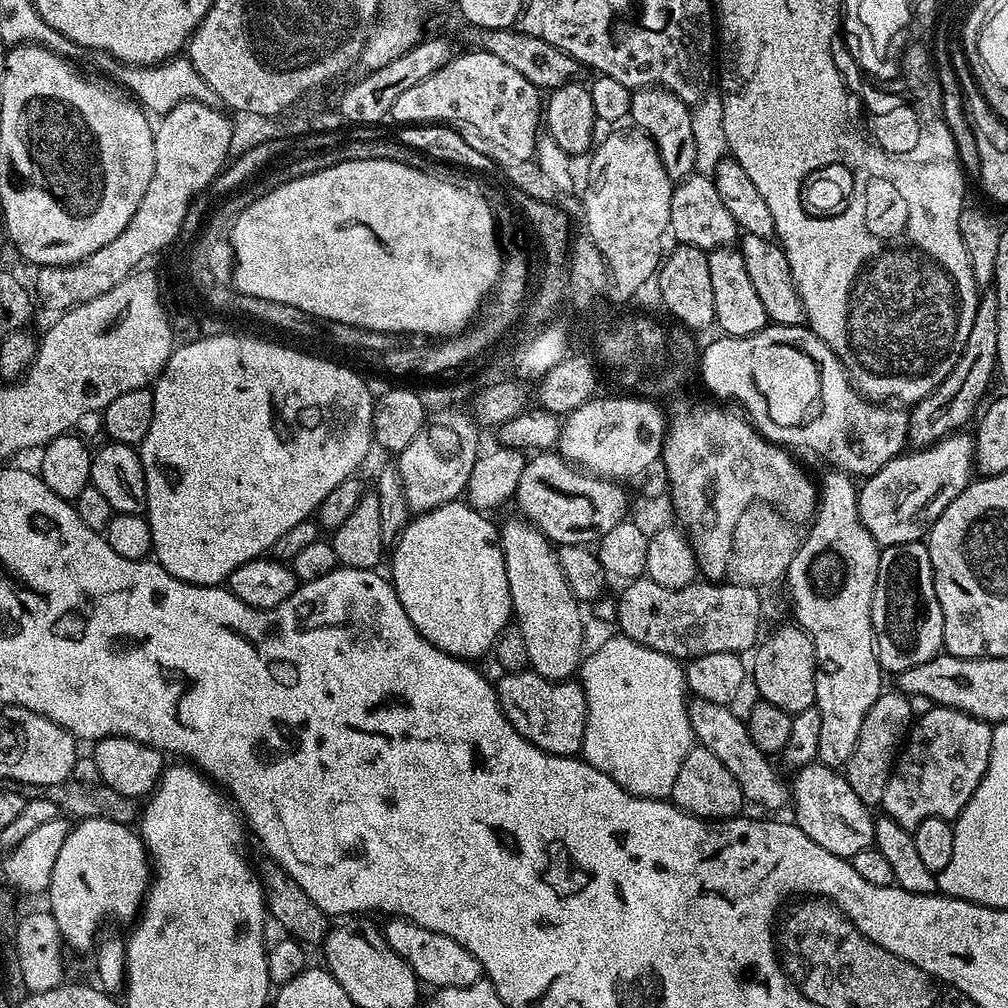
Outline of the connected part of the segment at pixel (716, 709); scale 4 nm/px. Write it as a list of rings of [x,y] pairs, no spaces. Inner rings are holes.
[[[693,699],[688,706],[688,717],[692,727],[695,743],[701,748],[710,750],[714,758],[722,761],[722,766],[734,774],[738,786],[742,790],[745,801],[749,805],[757,804],[765,808],[765,813],[776,814],[779,808],[789,807],[790,788],[784,785],[782,777],[776,773],[776,768],[771,764],[769,753],[758,750],[748,733],[747,723],[740,720],[732,713],[733,709],[727,704],[715,704],[705,700]]]

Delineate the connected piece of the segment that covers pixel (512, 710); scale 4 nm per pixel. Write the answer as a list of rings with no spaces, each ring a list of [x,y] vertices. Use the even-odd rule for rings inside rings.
[[[531,670],[504,672],[501,677],[501,680],[497,679],[494,684],[500,709],[502,714],[506,714],[510,726],[514,726],[514,730],[518,730],[518,734],[522,734],[526,742],[555,756],[575,757],[583,749],[588,711],[586,710],[586,694],[579,682],[572,678],[561,681],[547,680]]]

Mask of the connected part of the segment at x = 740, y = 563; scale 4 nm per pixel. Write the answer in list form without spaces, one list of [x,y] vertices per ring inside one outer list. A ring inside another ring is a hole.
[[[751,508],[751,513],[739,518],[734,526],[731,572],[737,583],[757,590],[764,590],[775,580],[783,581],[798,547],[798,535],[784,516],[774,516],[768,508]]]

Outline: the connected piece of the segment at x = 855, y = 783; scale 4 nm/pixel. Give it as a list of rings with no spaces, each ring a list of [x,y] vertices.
[[[899,690],[891,691],[881,691],[874,706],[870,706],[865,720],[862,721],[854,754],[850,754],[846,765],[850,787],[869,806],[879,806],[882,802],[882,794],[886,794],[886,782],[890,778],[892,767],[896,765],[897,755],[914,723],[908,697]]]

